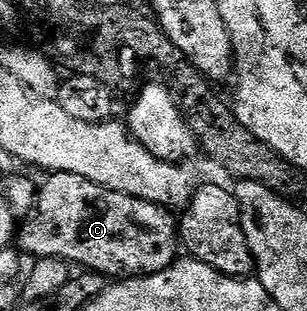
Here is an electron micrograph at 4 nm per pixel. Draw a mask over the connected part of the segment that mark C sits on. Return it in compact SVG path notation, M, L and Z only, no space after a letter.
M51 173L46 178L43 188L38 188L33 217L27 219L17 231L17 247L24 256L61 259L71 265L80 263L80 268L95 271L111 281L161 273L176 262L178 255L175 254L181 251L179 224L168 208L132 195L110 191L85 177L70 173Z

